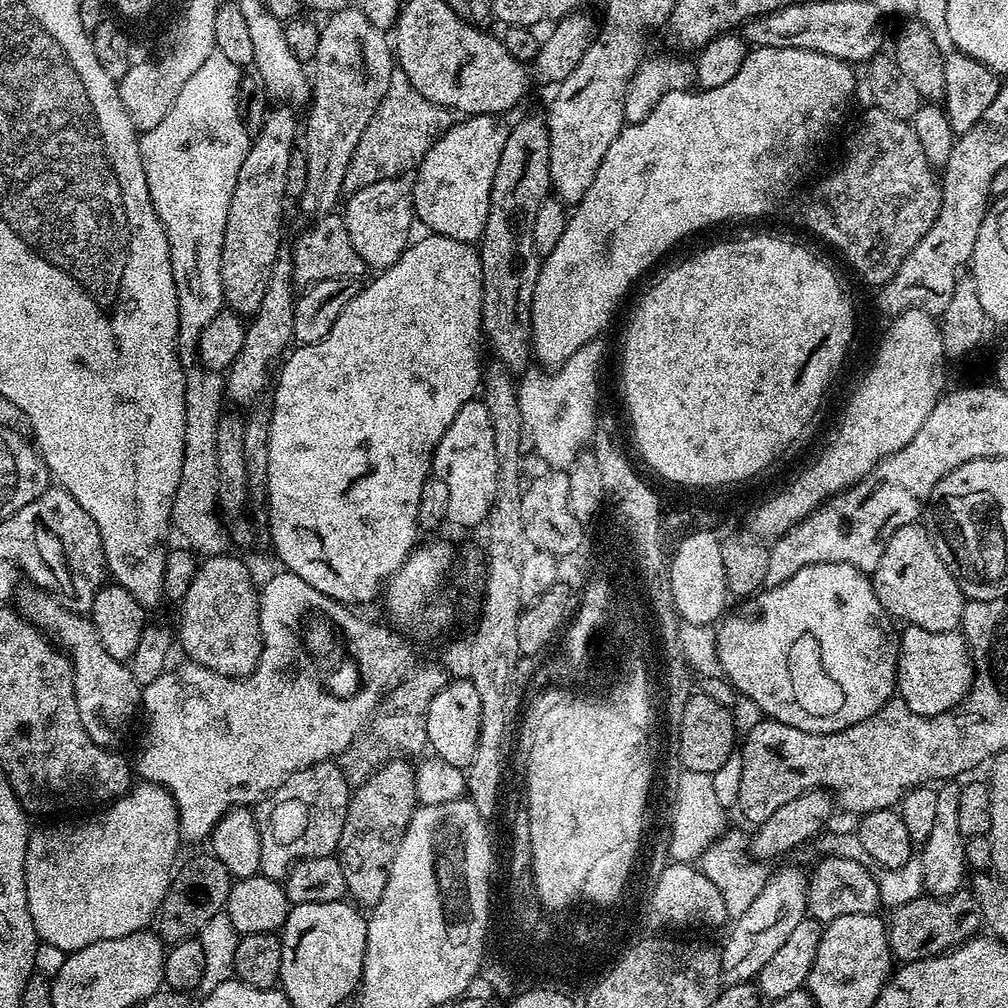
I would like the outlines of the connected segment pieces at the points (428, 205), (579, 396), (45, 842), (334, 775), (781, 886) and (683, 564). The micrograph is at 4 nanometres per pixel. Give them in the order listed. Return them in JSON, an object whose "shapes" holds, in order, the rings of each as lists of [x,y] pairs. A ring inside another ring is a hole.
{"shapes":[[[[499,115],[494,116],[464,116],[457,119],[451,128],[448,128],[440,135],[440,139],[434,142],[434,146],[430,146],[430,150],[426,154],[426,158],[422,158],[419,168],[415,169],[416,184],[411,185],[412,189],[412,210],[417,221],[420,220],[425,224],[429,233],[437,236],[445,236],[446,238],[454,238],[455,240],[463,240],[465,242],[479,241],[480,235],[484,232],[486,226],[486,218],[490,210],[490,190],[494,186],[494,170],[498,170],[498,158],[502,158],[502,146],[506,146],[506,138],[508,137],[509,125],[503,124]]],[[[591,344],[589,348],[580,348],[576,351],[561,368],[555,369],[551,374],[544,370],[536,370],[540,372],[528,370],[521,375],[525,375],[524,377],[519,377],[518,402],[520,403],[520,413],[524,419],[524,430],[530,444],[532,440],[537,454],[548,463],[545,465],[549,469],[568,470],[580,451],[577,444],[587,435],[587,428],[591,427],[592,408],[595,405],[593,381],[600,351],[600,344]]],[[[147,782],[137,783],[135,786],[129,788],[128,793],[124,796],[120,796],[115,800],[115,802],[107,805],[99,814],[92,814],[88,821],[80,820],[77,824],[72,824],[67,828],[64,824],[52,824],[56,822],[48,822],[45,828],[40,828],[31,833],[28,838],[28,853],[26,854],[26,862],[22,865],[22,872],[24,872],[24,892],[22,892],[22,898],[28,904],[28,909],[30,910],[30,918],[36,924],[36,935],[39,937],[41,941],[45,944],[49,944],[50,946],[58,946],[58,950],[62,950],[65,954],[70,952],[77,952],[78,950],[82,950],[86,946],[90,946],[94,942],[98,942],[99,940],[109,940],[110,938],[122,938],[126,934],[134,934],[135,932],[143,932],[145,929],[149,927],[153,923],[154,917],[157,912],[160,911],[160,904],[164,900],[165,894],[168,893],[168,887],[170,886],[170,882],[172,881],[172,877],[174,875],[174,869],[177,867],[178,859],[176,860],[176,855],[180,852],[180,844],[182,845],[182,837],[180,834],[180,819],[178,818],[178,810],[176,809],[176,803],[174,802],[174,798],[165,788],[162,786],[158,786],[157,784],[150,784]]],[[[336,762],[311,764],[300,768],[294,774],[290,774],[286,782],[282,782],[273,792],[268,793],[266,802],[261,803],[256,812],[256,825],[262,842],[262,862],[259,875],[271,880],[283,881],[292,869],[292,865],[297,864],[299,860],[333,855],[342,838],[342,822],[346,822],[349,795],[348,783],[340,772],[339,763]]],[[[780,868],[769,875],[766,886],[746,914],[731,921],[728,941],[720,948],[722,980],[725,985],[746,984],[759,977],[762,966],[778,951],[782,942],[790,938],[794,926],[808,916],[808,872],[800,868]]],[[[700,535],[691,537],[683,547],[676,544],[673,553],[667,563],[677,617],[686,624],[715,625],[725,615],[730,601],[726,570],[722,570],[722,551],[717,551],[711,536]]]]}

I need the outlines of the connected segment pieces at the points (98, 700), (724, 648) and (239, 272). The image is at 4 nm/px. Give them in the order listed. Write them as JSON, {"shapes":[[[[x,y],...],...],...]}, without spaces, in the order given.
{"shapes":[[[[35,586],[21,587],[14,596],[14,607],[33,628],[39,628],[72,662],[74,698],[78,702],[78,718],[82,718],[84,732],[98,746],[119,749],[128,727],[142,704],[142,686],[128,672],[127,663],[110,658],[102,650],[94,622],[84,614],[71,612],[50,592]]],[[[811,564],[798,570],[798,574],[794,574],[794,578],[782,582],[777,588],[765,587],[755,596],[749,596],[737,604],[740,605],[736,609],[733,607],[719,621],[718,627],[715,629],[716,653],[720,659],[720,670],[732,683],[732,687],[736,689],[737,693],[745,700],[754,701],[767,719],[777,720],[786,726],[794,726],[803,732],[837,732],[846,730],[846,726],[854,726],[858,722],[862,722],[862,718],[870,718],[870,714],[874,714],[885,702],[893,699],[896,692],[896,663],[900,657],[898,636],[895,631],[892,633],[893,621],[882,606],[882,602],[878,602],[872,589],[871,579],[854,566],[849,564]]],[[[276,107],[264,119],[260,133],[251,137],[246,158],[242,158],[242,170],[238,170],[238,178],[234,182],[222,238],[220,273],[224,302],[241,318],[255,316],[262,306],[262,294],[266,294],[272,267],[282,252],[280,227],[284,224],[286,166],[290,164],[298,144],[298,124],[296,128],[296,116],[292,113],[295,111],[291,107]]]]}

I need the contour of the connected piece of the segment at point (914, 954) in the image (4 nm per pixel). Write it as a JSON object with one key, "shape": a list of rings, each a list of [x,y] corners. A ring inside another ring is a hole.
{"shape":[[[966,888],[958,889],[948,897],[922,894],[918,899],[896,908],[891,916],[887,923],[889,940],[899,959],[904,962],[943,955],[977,935],[982,926],[980,904]]]}

